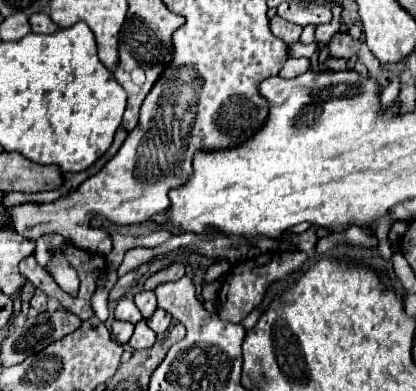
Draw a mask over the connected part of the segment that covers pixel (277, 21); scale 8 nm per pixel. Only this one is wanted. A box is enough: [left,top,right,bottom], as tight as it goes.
[271,16,303,44]

